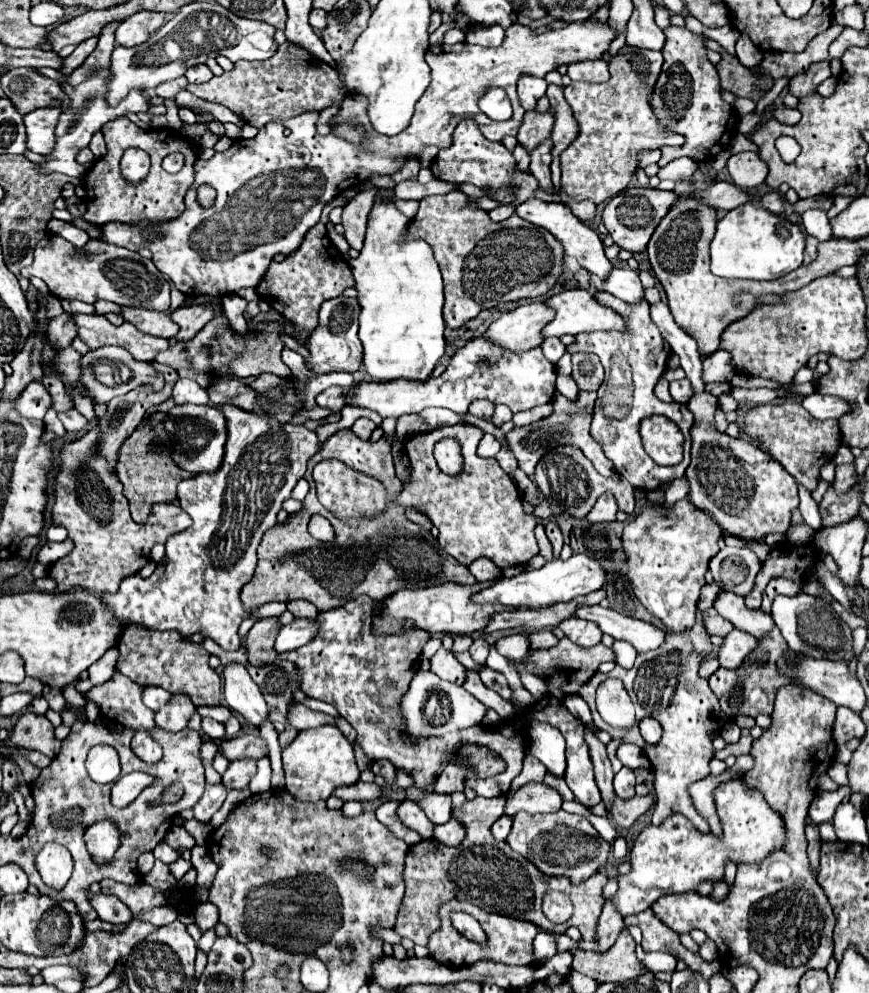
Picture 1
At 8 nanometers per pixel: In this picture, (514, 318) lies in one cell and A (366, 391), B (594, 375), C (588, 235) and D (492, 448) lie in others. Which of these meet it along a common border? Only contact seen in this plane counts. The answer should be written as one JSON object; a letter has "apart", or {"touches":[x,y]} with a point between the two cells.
{"A":{"touches":[503,348]},"B":"apart","C":"apart","D":"apart"}

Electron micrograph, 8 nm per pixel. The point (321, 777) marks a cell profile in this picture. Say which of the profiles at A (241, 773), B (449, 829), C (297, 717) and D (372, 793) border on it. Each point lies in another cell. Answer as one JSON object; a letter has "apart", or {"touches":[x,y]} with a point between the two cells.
{"A":"apart","B":"apart","C":{"touches":[317,727]},"D":{"touches":[345,786]}}

